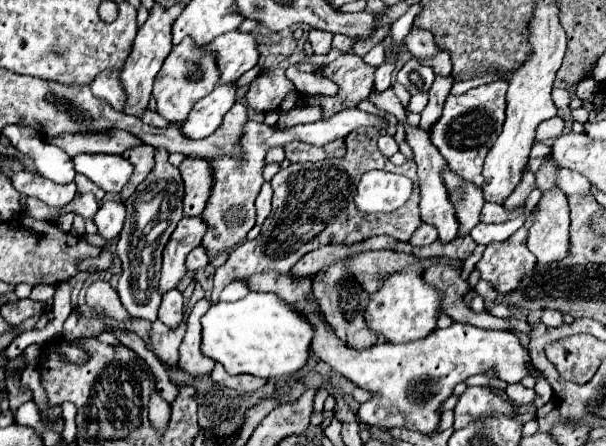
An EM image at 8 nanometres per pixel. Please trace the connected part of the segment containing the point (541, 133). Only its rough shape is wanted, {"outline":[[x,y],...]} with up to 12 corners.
{"outline":[[559,116],[537,126],[535,142],[561,136],[563,122]]}

